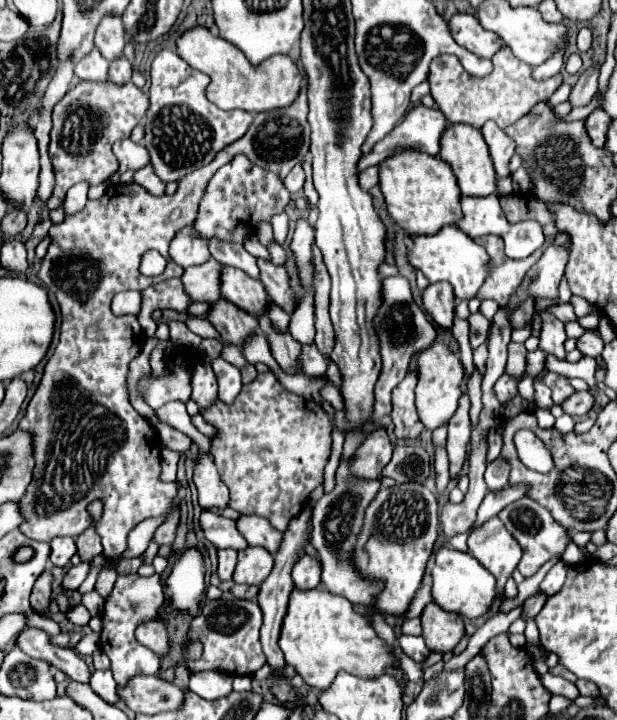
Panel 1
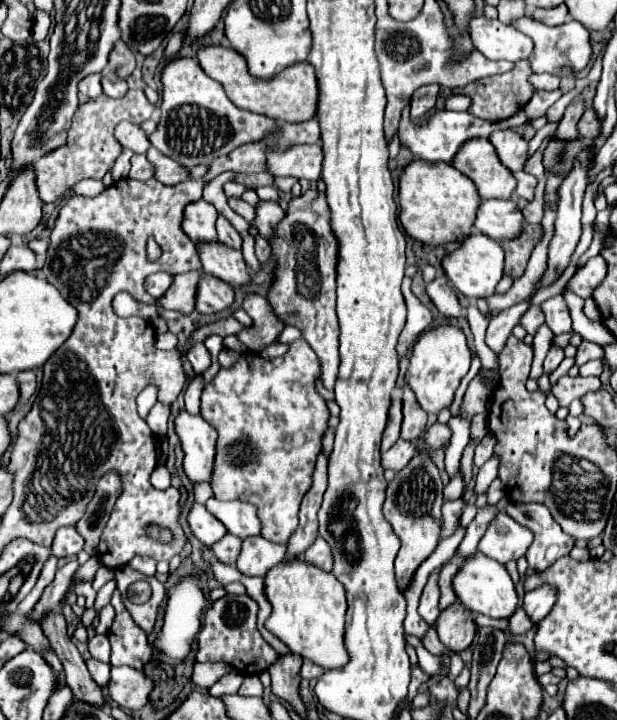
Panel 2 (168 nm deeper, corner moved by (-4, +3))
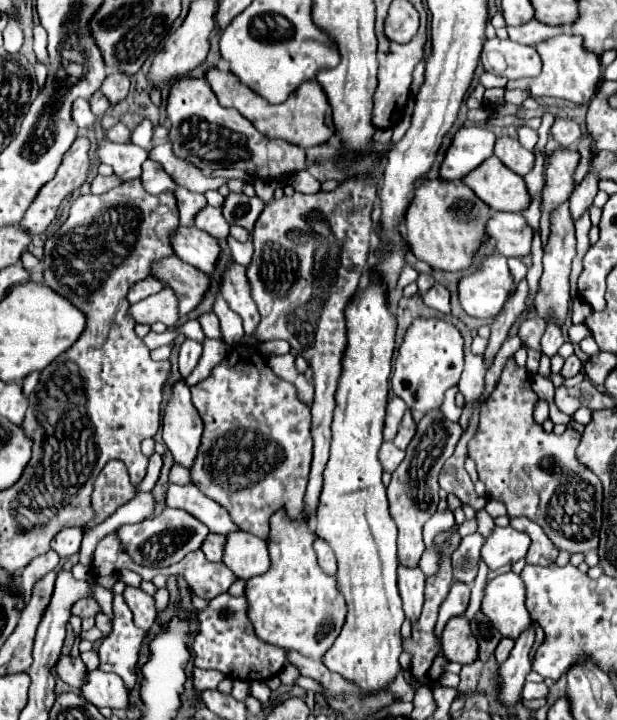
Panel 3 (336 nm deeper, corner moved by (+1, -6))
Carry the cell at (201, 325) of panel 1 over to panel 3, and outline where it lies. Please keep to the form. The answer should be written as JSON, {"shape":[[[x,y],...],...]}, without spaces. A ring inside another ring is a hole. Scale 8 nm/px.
{"shape":[[[233,264],[225,272],[223,282],[221,282],[221,292],[223,292],[223,298],[227,300],[229,308],[241,316],[245,334],[255,333],[260,322],[260,314],[251,298],[251,284],[247,282],[243,266]]]}

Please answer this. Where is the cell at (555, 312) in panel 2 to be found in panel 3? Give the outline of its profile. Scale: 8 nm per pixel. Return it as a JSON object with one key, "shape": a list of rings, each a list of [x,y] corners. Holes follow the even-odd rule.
{"shape":[[[565,202],[551,214],[551,236],[545,246],[543,276],[539,280],[539,290],[535,298],[537,316],[541,316],[545,322],[555,318],[555,322],[559,322],[559,328],[565,324],[569,316],[569,272],[571,272],[573,256],[575,256],[575,228],[569,216],[569,204]]]}

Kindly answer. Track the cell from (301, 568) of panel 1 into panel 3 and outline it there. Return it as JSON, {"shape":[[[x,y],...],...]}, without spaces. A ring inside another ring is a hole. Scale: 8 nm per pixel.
{"shape":[[[317,538],[315,540],[315,552],[317,552],[317,558],[319,558],[319,566],[327,572],[327,574],[335,574],[337,572],[337,562],[335,562],[335,554],[333,550],[321,540]]]}

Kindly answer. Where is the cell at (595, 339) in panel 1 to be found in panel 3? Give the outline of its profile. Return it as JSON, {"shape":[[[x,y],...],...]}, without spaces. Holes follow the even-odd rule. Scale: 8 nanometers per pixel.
{"shape":[[[571,354],[571,356],[565,360],[565,366],[563,366],[563,370],[561,370],[561,376],[563,376],[563,378],[571,378],[571,376],[575,376],[577,372],[581,372],[581,368],[583,368],[581,360],[579,360],[575,354]]]}

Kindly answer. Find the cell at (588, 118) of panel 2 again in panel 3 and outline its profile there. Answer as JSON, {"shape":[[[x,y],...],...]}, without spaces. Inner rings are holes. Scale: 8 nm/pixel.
{"shape":[[[555,120],[551,132],[563,148],[573,148],[575,142],[581,138],[581,128],[573,120]]]}

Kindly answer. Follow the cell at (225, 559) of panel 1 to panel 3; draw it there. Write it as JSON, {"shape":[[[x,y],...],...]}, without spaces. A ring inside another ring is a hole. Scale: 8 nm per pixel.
{"shape":[[[209,534],[205,538],[201,550],[205,552],[209,562],[221,562],[221,558],[223,558],[223,542],[225,542],[225,538],[219,536],[219,534]]]}

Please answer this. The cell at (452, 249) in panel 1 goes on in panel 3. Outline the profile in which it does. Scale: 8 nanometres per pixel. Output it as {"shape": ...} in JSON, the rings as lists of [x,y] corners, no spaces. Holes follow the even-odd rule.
{"shape":[[[501,254],[485,256],[473,274],[459,280],[457,290],[461,308],[469,316],[483,320],[495,318],[501,312],[507,296],[515,290],[507,268],[507,258]]]}

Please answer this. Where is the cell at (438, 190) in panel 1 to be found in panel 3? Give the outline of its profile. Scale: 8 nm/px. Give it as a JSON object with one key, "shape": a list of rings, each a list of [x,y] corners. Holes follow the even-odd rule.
{"shape":[[[443,178],[425,180],[411,200],[405,214],[407,242],[411,252],[433,268],[463,270],[471,264],[475,250],[485,238],[485,224],[489,220],[489,206],[483,204],[461,180],[447,182]]]}

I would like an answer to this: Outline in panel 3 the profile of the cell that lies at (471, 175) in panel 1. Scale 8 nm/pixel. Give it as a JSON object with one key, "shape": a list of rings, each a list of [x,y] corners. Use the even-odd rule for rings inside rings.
{"shape":[[[495,156],[487,158],[479,170],[471,170],[471,174],[463,178],[463,184],[467,184],[491,210],[519,212],[529,204],[523,178],[505,168]]]}

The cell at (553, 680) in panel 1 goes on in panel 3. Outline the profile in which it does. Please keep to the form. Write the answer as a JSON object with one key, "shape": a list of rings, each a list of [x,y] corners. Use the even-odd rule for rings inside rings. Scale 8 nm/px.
{"shape":[[[525,682],[523,686],[523,698],[525,700],[535,700],[535,698],[545,698],[549,694],[549,688],[545,684],[533,684]]]}

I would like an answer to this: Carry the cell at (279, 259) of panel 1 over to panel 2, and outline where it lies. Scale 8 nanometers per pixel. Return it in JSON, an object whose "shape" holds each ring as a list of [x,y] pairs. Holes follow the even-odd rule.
{"shape":[[[260,201],[256,205],[256,217],[252,221],[252,227],[264,239],[268,239],[272,233],[272,225],[276,225],[276,221],[280,221],[280,217],[284,217],[284,211],[276,201]]]}

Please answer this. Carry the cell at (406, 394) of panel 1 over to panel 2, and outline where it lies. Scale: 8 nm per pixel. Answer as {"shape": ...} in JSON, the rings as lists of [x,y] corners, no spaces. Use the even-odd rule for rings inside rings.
{"shape":[[[404,387],[404,421],[402,421],[402,439],[416,441],[426,429],[426,411],[420,409],[414,393]]]}

